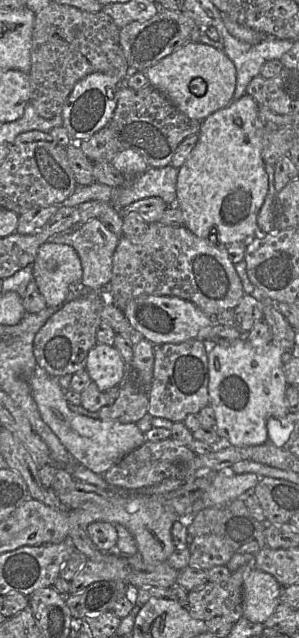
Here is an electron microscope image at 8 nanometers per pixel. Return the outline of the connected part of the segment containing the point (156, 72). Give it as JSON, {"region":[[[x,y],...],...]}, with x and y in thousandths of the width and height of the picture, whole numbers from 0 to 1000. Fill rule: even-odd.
{"region":[[[672,66],[629,67],[485,110],[498,132],[552,149],[609,177],[679,190],[779,158],[789,107],[742,78]]]}

